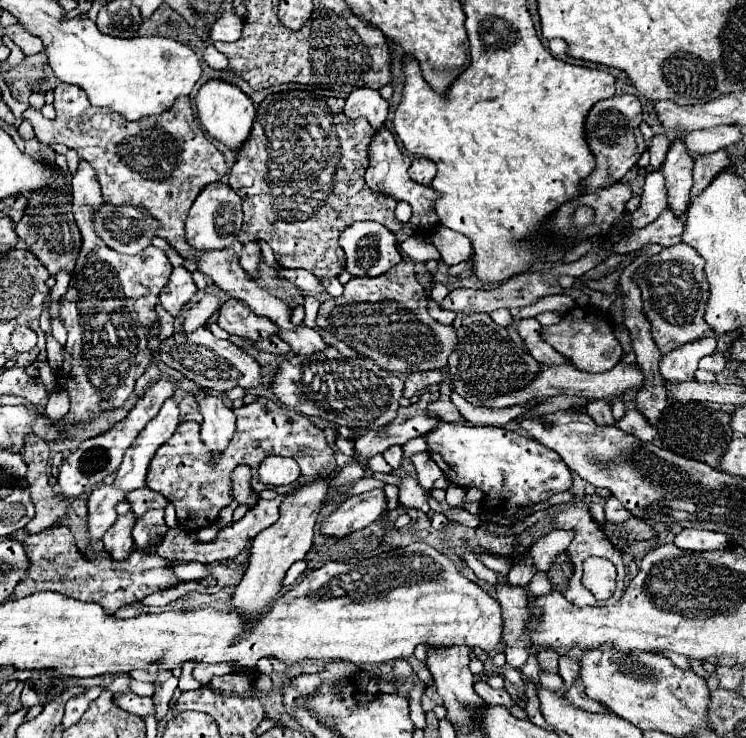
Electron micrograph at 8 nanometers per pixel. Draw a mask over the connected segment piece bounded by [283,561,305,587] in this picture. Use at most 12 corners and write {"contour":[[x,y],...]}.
{"contour":[[305,561],[297,563],[287,571],[283,585],[293,585],[303,571]]}

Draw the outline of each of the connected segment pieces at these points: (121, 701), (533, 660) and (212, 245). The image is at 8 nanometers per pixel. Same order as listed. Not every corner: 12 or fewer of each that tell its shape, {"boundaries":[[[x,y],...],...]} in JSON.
{"boundaries":[[[115,693],[113,703],[133,715],[153,713],[153,699]],[[531,653],[521,673],[539,685],[537,653]],[[207,185],[185,221],[193,249],[227,249],[243,225],[241,197]]]}

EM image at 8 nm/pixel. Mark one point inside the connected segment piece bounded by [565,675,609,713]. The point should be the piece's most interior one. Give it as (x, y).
(576, 694)

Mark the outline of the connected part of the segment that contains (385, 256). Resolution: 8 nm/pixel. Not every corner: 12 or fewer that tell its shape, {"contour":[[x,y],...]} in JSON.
{"contour":[[375,221],[339,237],[353,277],[395,263],[395,235]]}

